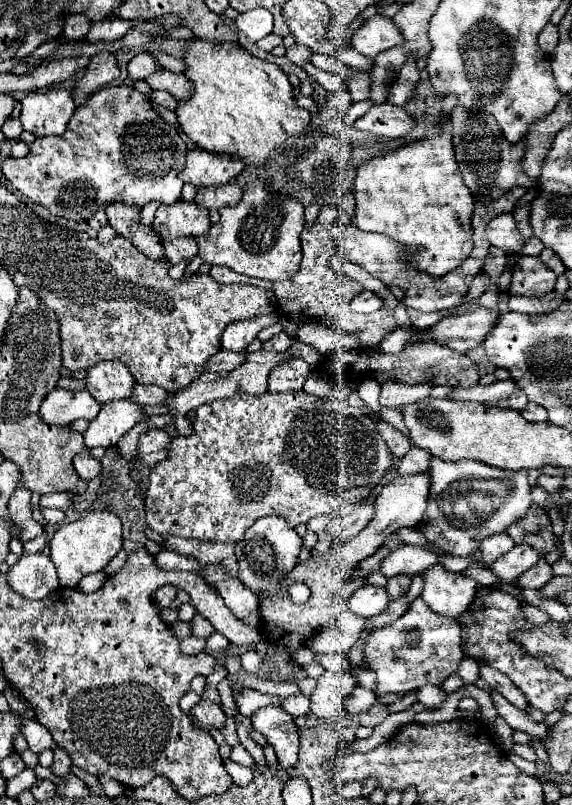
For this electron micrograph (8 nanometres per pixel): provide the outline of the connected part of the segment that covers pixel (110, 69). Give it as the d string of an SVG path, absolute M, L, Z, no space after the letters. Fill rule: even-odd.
M104 51L100 55L94 55L90 65L86 67L86 75L70 89L76 107L82 107L96 89L106 87L106 83L118 79L118 75L120 75L120 69L114 53Z

